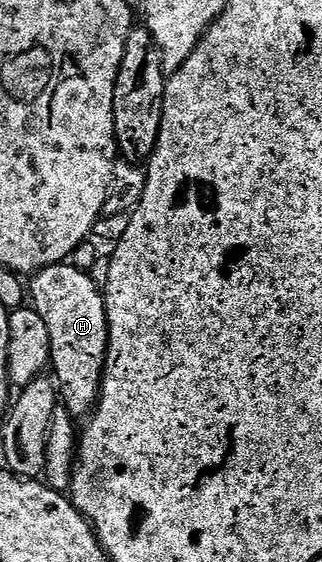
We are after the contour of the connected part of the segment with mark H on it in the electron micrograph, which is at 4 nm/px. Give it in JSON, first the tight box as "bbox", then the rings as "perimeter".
{"bbox":[29,263,109,419],"perimeter":[[[60,263],[45,267],[40,273],[34,274],[29,281],[29,301],[30,304],[39,312],[41,319],[45,319],[45,327],[49,327],[49,343],[51,344],[50,368],[55,368],[53,372],[54,380],[57,382],[61,405],[71,413],[75,419],[86,418],[99,403],[99,389],[103,386],[103,369],[107,365],[107,344],[109,343],[109,323],[107,322],[107,308],[103,302],[103,295],[98,285],[93,283],[88,270],[78,269],[77,266],[70,263]]]}

